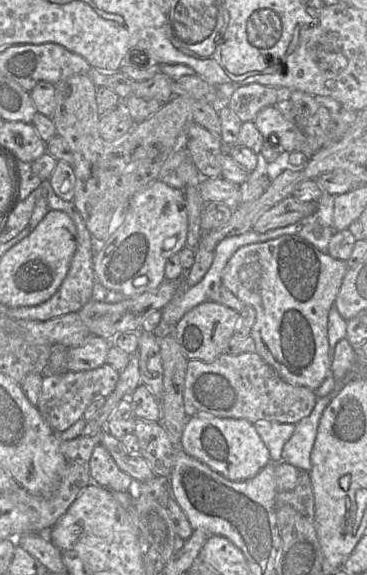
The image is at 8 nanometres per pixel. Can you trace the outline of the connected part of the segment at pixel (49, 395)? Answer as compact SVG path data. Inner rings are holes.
M108 364L92 370L45 373L36 407L48 424L56 432L61 433L83 418L85 409L92 401L106 398L115 390L120 373L121 371Z

